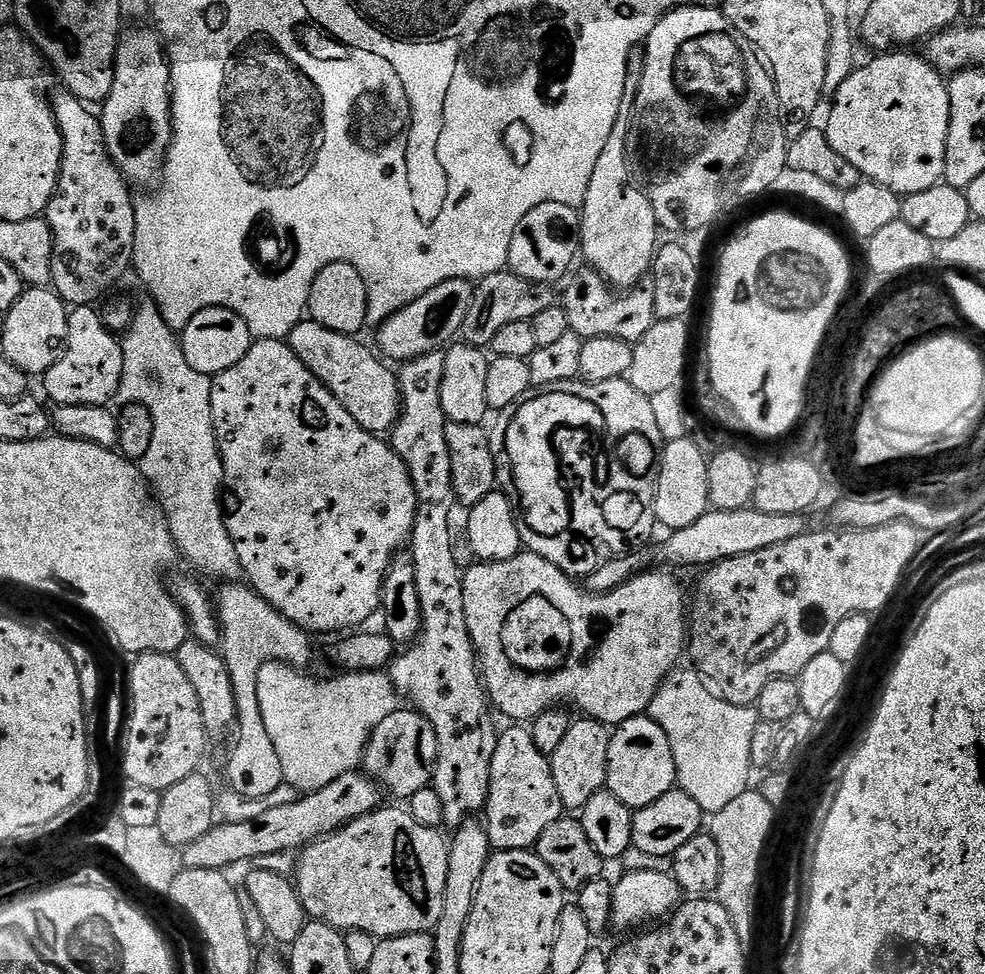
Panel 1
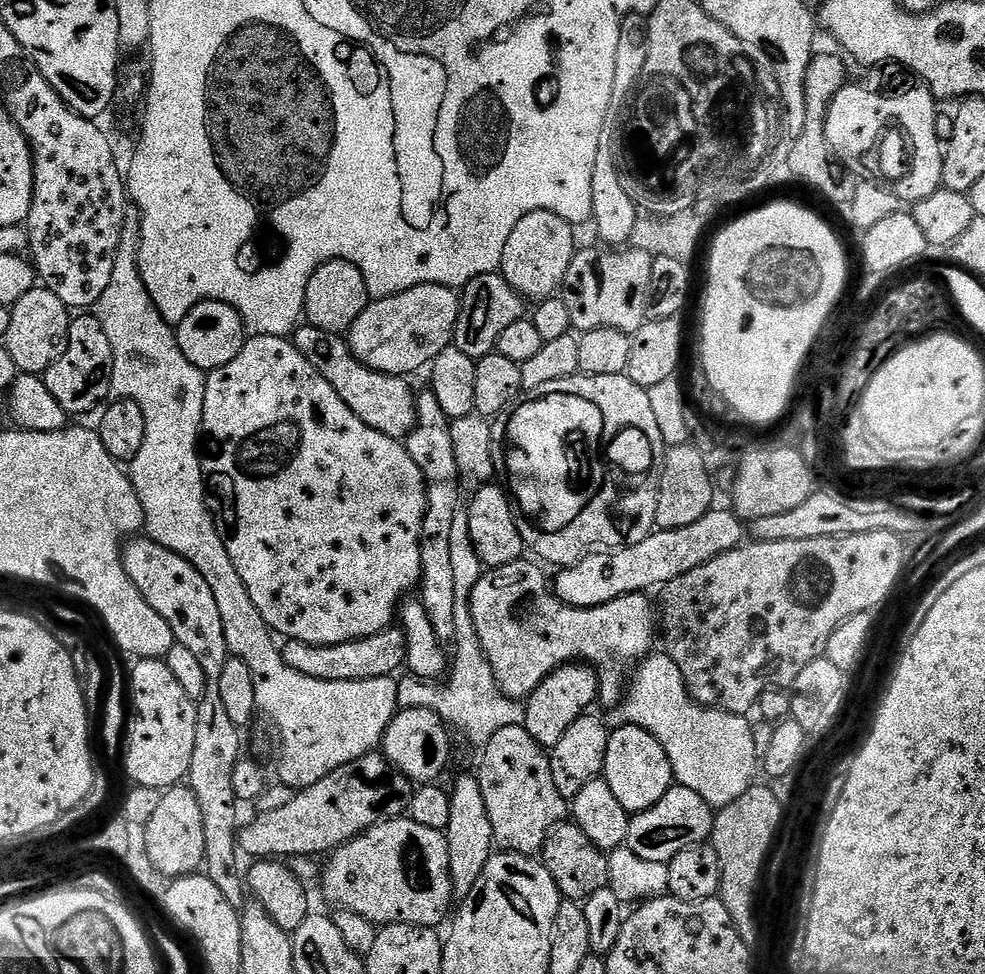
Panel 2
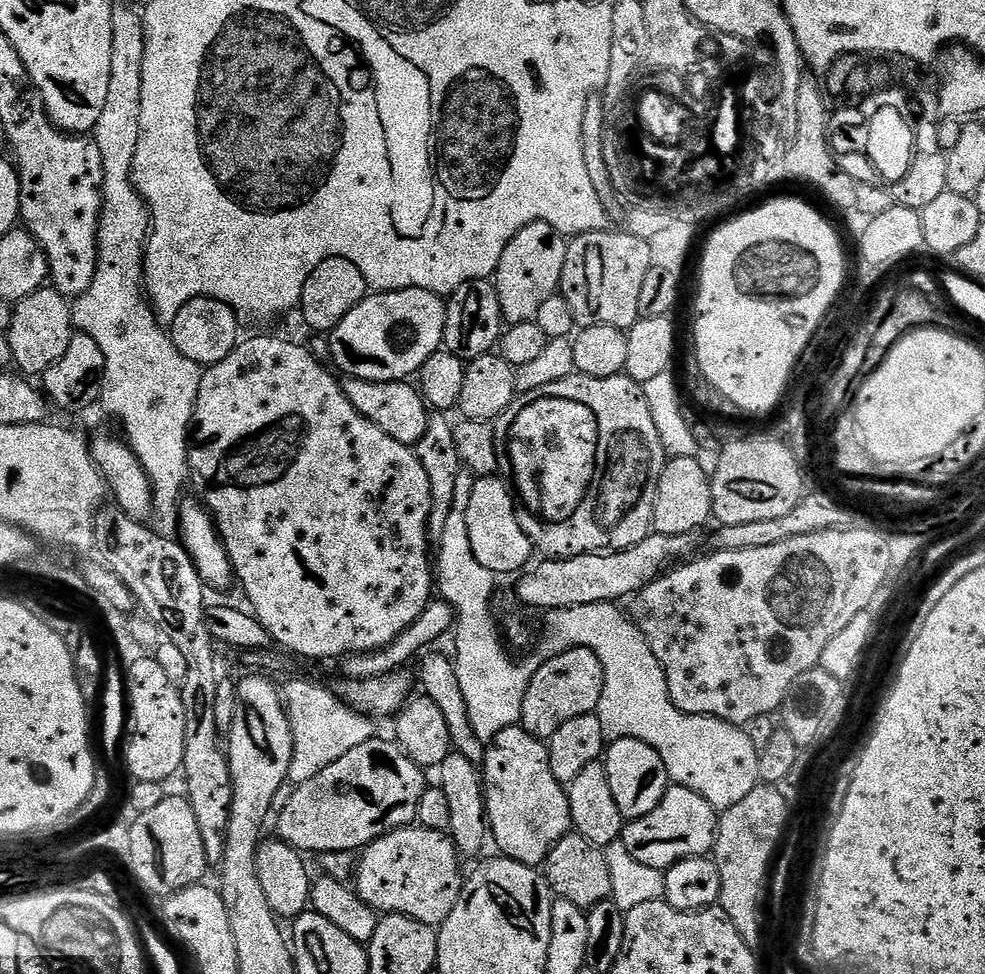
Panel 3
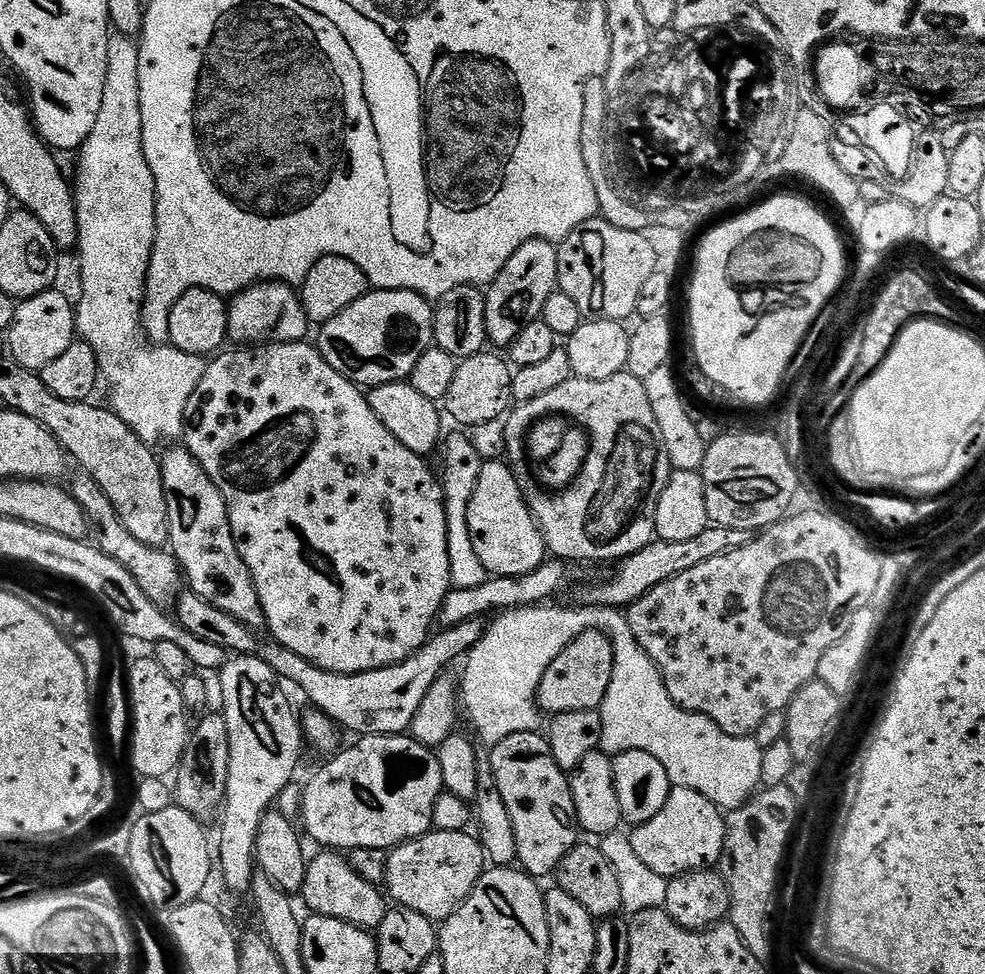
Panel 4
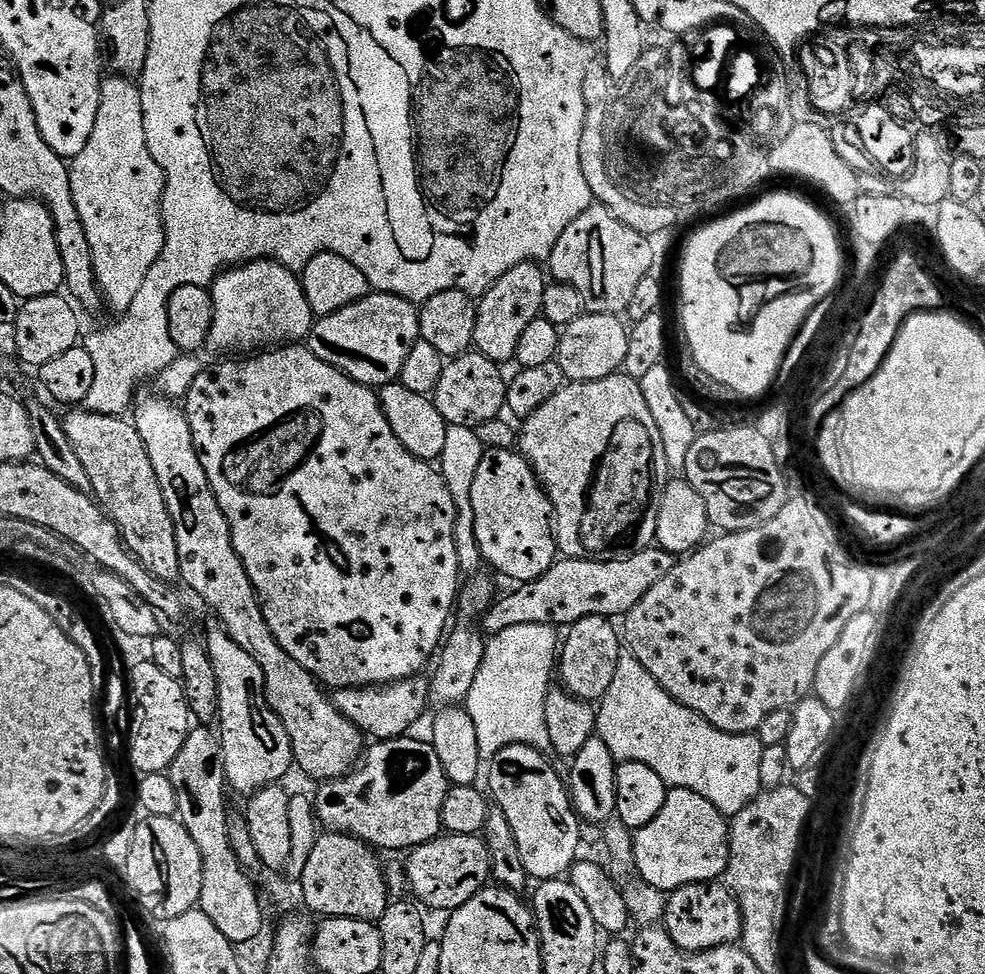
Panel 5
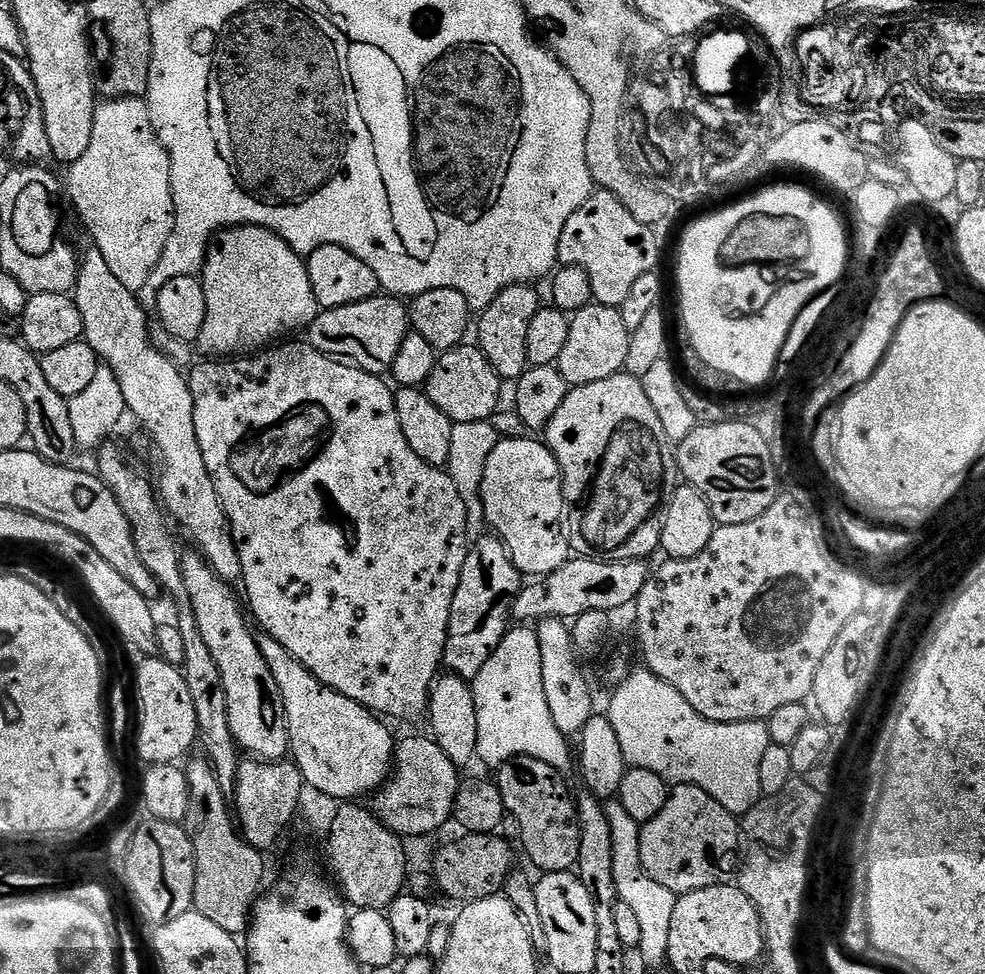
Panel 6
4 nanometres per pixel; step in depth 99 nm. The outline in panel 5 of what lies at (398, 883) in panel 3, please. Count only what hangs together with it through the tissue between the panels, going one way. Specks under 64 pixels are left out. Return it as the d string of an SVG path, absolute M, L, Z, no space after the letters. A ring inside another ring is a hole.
M441 834L435 840L411 849L406 861L411 895L425 909L437 908L443 914L451 914L470 902L474 894L486 887L492 875L491 856L479 835Z

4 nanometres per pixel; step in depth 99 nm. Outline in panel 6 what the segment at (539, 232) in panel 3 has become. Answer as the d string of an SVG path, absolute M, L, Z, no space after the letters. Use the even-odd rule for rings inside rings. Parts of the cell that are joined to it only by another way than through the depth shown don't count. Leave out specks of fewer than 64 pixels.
M515 284L502 290L488 304L483 305L480 316L479 351L483 352L488 365L505 381L515 382L529 367L524 354L524 342L534 314L540 311L542 301L536 297L535 287Z

